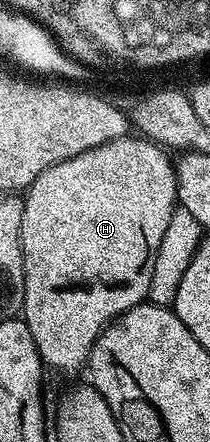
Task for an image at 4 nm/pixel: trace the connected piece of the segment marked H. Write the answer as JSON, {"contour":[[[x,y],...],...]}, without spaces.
{"contour":[[[136,134],[123,136],[120,140],[111,140],[97,148],[86,150],[69,160],[58,162],[38,178],[23,193],[24,209],[22,210],[22,250],[24,251],[24,306],[22,319],[34,338],[34,346],[38,350],[41,361],[48,364],[56,372],[76,372],[83,369],[88,363],[88,355],[92,353],[94,342],[105,328],[121,316],[126,310],[130,310],[135,304],[143,304],[148,300],[148,291],[152,285],[154,274],[154,262],[158,254],[158,246],[162,246],[162,234],[166,234],[166,226],[170,226],[170,218],[174,215],[178,201],[176,198],[176,169],[173,157],[161,145]]]}

